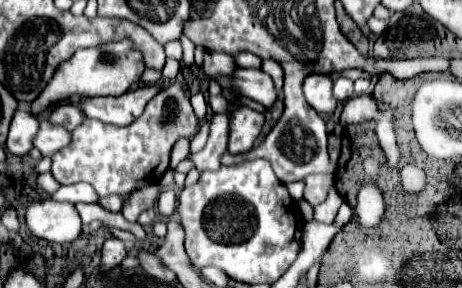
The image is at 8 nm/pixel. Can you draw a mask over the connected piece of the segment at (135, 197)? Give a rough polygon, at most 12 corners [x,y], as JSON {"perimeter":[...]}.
{"perimeter":[[157,185],[131,193],[125,219],[135,221],[145,207],[153,207],[159,197]]}

